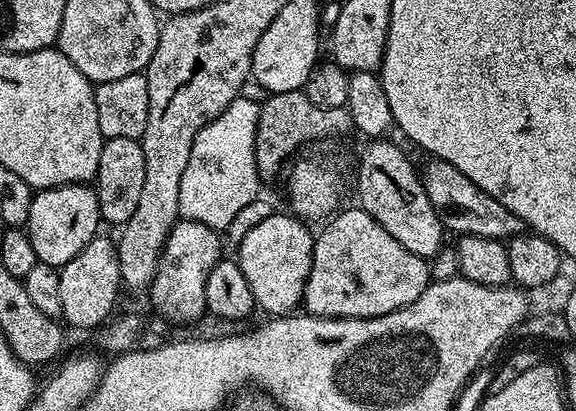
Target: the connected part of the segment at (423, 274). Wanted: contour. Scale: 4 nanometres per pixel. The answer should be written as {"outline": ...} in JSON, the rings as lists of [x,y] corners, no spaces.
{"outline":[[[353,205],[349,211],[341,209],[335,215],[331,216],[321,227],[324,228],[321,229],[320,235],[318,231],[312,244],[310,277],[306,281],[306,289],[304,290],[302,307],[307,314],[317,315],[323,319],[369,319],[370,317],[382,317],[386,313],[394,313],[394,309],[402,309],[406,305],[418,301],[418,297],[422,297],[422,293],[428,288],[430,282],[429,260],[410,253],[410,249],[406,249],[406,245],[402,245],[399,241],[394,241],[394,237],[390,237],[390,233],[386,233],[386,229],[382,229],[382,225],[378,225],[378,221],[374,221],[374,217],[370,217],[370,213],[366,213],[363,207]]]}

